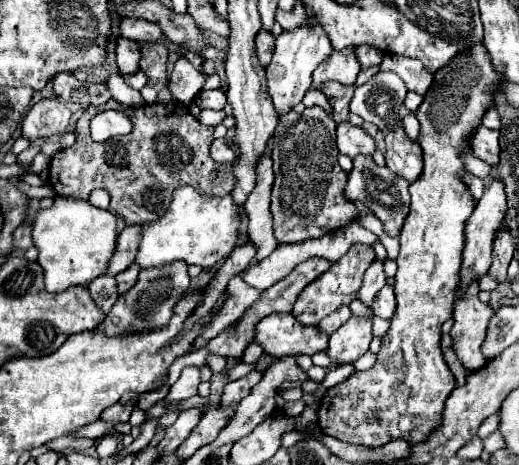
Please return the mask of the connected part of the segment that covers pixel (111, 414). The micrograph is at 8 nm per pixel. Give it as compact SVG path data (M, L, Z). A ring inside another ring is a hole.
M136 400L128 402L126 406L120 404L120 402L116 402L116 404L110 406L108 410L104 410L104 414L100 416L100 420L104 420L106 424L112 424L112 426L116 426L116 424L126 424L128 418L130 418L130 412L132 412L132 406L134 406L134 404L136 404Z

